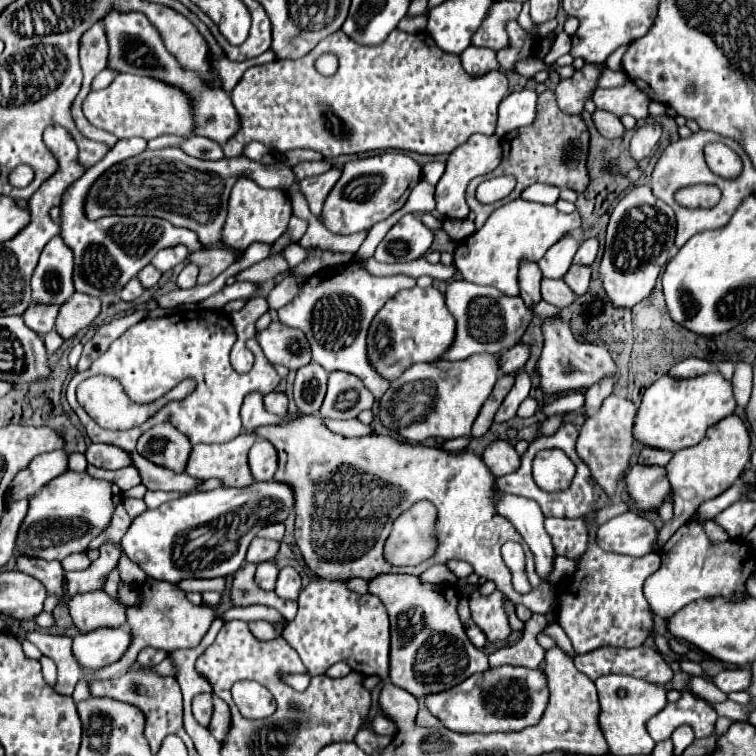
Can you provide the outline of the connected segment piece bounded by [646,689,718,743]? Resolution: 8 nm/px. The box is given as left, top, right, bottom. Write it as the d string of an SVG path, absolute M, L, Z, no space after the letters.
M684 689L678 703L668 703L660 713L646 721L646 731L656 743L660 743L680 725L688 725L692 727L696 739L700 739L714 733L716 719L718 715L710 703L698 699L690 689Z

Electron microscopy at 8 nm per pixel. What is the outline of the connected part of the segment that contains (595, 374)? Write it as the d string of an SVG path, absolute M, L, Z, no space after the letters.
M560 317L544 319L542 333L544 333L544 349L538 361L538 369L540 369L542 389L546 393L566 393L572 389L588 389L606 377L618 381L620 373L608 349L602 345L576 341L568 323L564 323Z

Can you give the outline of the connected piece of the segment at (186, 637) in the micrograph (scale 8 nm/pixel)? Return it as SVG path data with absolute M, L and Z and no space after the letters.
M146 579L146 583L142 583L142 587L140 587L140 595L142 595L142 605L128 607L128 611L126 611L128 613L128 625L132 629L132 645L130 645L130 649L126 651L126 655L118 663L108 665L108 667L100 669L98 673L92 673L92 675L84 677L76 685L76 689L72 693L72 699L76 703L80 703L82 699L88 699L90 697L86 679L108 679L108 677L122 675L124 671L128 671L128 665L132 661L136 661L138 651L144 649L144 647L162 649L166 653L172 653L176 649L192 649L192 647L196 647L202 641L202 637L208 633L212 621L216 619L216 611L212 607L192 605L186 599L186 593L180 591L174 583L168 583L168 581Z

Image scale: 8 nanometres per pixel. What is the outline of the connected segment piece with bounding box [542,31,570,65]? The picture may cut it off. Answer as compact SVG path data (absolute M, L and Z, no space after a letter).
M562 31L562 33L556 35L556 39L554 39L554 47L552 47L552 51L542 59L542 63L544 63L544 65L554 63L560 55L564 55L564 53L568 53L568 51L570 51L570 37Z

